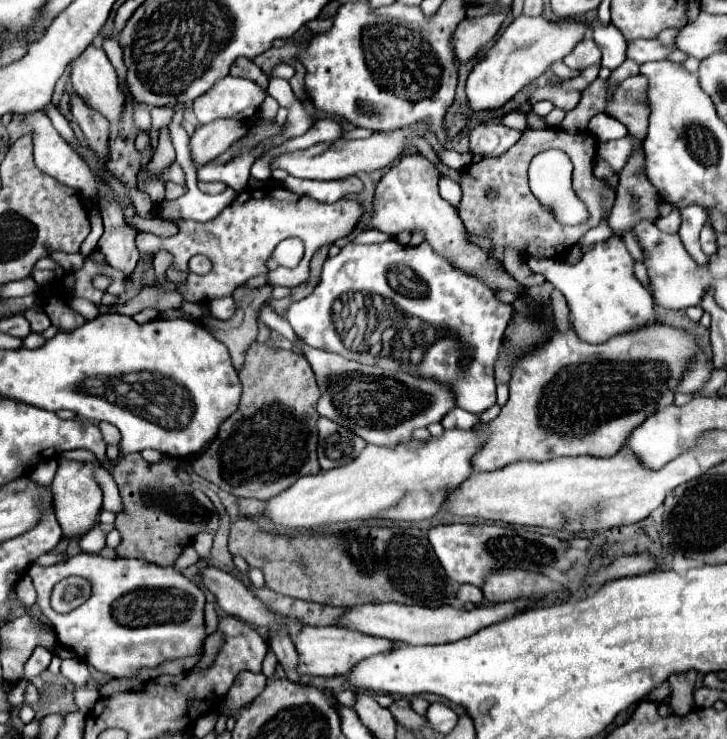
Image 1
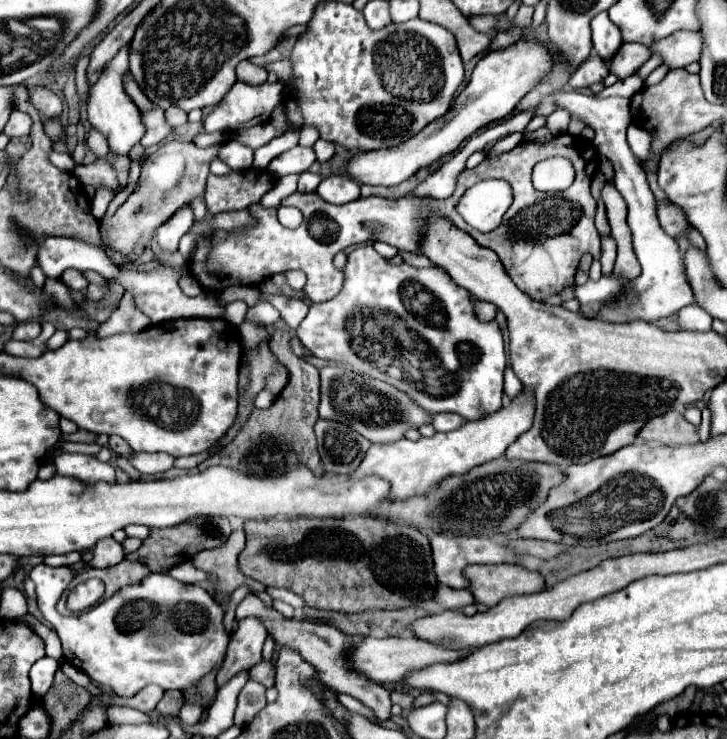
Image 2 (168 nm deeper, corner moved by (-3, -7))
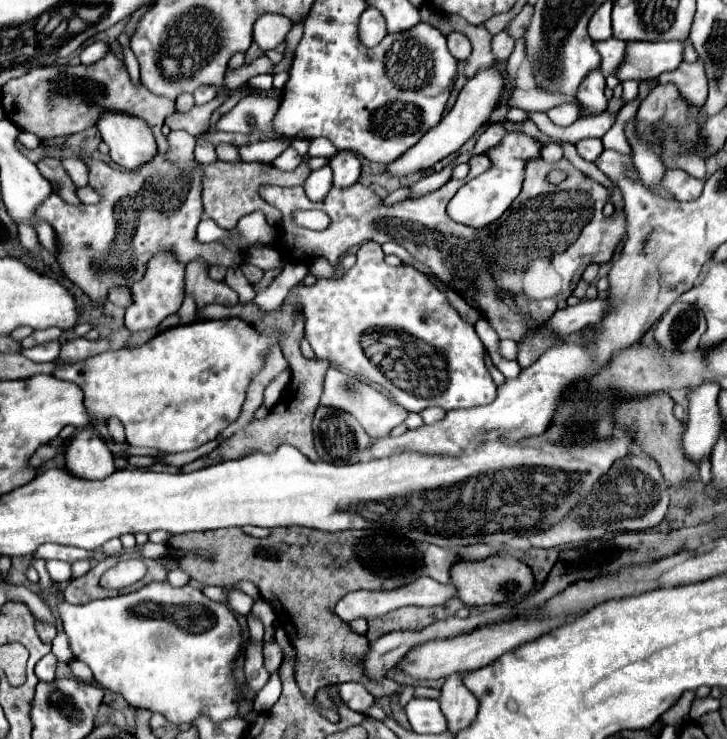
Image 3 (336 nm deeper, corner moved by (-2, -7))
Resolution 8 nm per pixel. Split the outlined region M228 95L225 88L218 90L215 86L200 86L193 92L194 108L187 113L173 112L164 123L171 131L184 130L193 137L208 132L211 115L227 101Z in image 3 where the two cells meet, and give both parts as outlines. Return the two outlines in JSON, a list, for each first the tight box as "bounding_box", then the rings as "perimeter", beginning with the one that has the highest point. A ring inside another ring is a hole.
[{"bounding_box":[193,86,219,106],"perimeter":[[[200,86],[193,92],[194,105],[201,106],[202,104],[206,104],[206,102],[213,100],[215,96],[218,96],[218,93],[219,90],[215,86]]]},{"bounding_box":[164,89,228,137],"perimeter":[[[227,89],[219,90],[218,96],[215,96],[213,100],[201,106],[194,105],[194,108],[187,113],[173,112],[164,123],[171,131],[184,130],[193,137],[208,132],[211,115],[227,101],[228,95]]]}]

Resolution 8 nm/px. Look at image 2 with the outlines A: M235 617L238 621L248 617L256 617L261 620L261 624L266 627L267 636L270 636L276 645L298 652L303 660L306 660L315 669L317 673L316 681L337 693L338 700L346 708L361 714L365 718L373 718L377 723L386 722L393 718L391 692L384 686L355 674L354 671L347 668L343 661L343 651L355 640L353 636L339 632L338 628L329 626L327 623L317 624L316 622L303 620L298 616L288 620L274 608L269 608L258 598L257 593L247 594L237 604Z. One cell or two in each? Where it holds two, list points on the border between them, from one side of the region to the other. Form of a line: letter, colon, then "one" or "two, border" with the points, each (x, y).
A: two, border (337, 695), (348, 694), (353, 696), (370, 712), (372, 717)

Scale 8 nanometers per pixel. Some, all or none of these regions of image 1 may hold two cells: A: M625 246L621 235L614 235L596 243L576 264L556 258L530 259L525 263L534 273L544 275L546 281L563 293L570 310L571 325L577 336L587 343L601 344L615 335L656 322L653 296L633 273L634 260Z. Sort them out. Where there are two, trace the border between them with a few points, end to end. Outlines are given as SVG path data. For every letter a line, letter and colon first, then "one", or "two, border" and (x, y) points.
A: one

